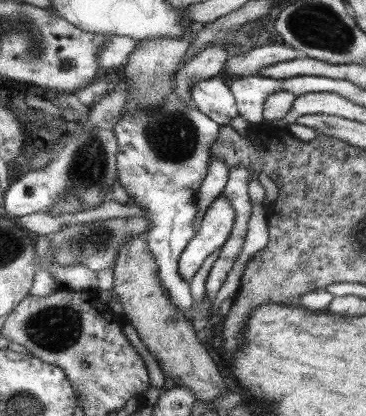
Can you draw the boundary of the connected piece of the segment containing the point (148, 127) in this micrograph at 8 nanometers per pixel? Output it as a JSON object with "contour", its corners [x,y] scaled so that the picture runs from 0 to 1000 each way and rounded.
{"contour":[[[475,221],[448,236],[443,250],[426,260],[404,260],[404,264],[366,260],[366,264],[336,267],[331,286],[311,308],[322,332],[320,409],[328,418],[328,442],[342,464],[358,471],[355,488],[391,498],[393,522],[413,534],[413,550],[393,560],[393,570],[434,639],[434,673],[445,678],[445,692],[456,692],[467,726],[495,750],[511,750],[516,757],[530,721],[516,697],[516,678],[500,673],[489,654],[489,623],[497,620],[497,606],[508,601],[511,587],[519,587],[519,577],[533,567],[533,522],[544,514],[544,450],[571,418],[577,358],[596,337],[598,317],[604,317],[604,300],[596,293],[530,255],[503,250]]]}

